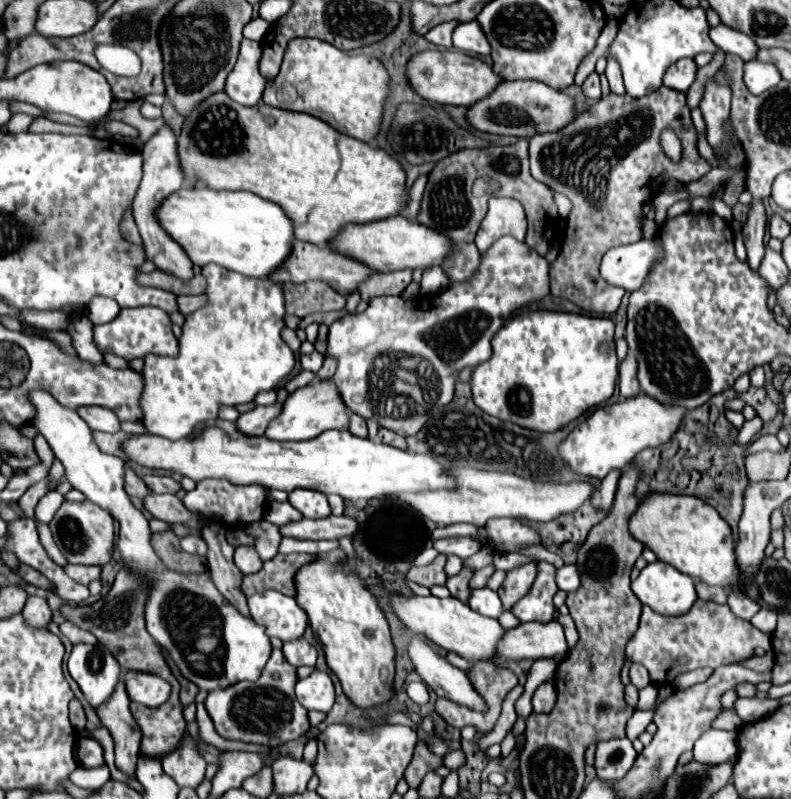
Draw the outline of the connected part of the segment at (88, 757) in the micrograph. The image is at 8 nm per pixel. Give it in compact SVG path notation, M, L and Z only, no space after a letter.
M80 739L76 745L76 757L84 759L84 767L104 765L104 751L96 739Z

